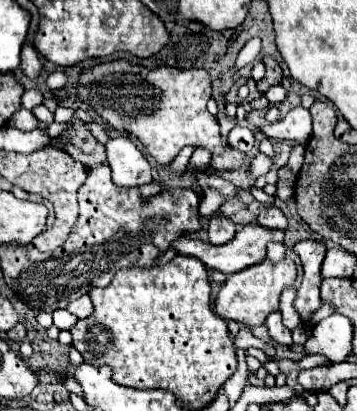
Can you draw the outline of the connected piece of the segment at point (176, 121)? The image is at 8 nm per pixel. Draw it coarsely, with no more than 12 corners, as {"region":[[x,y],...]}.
{"region":[[126,60],[76,92],[160,166],[188,144],[218,170],[246,162],[206,110],[210,74]]}

